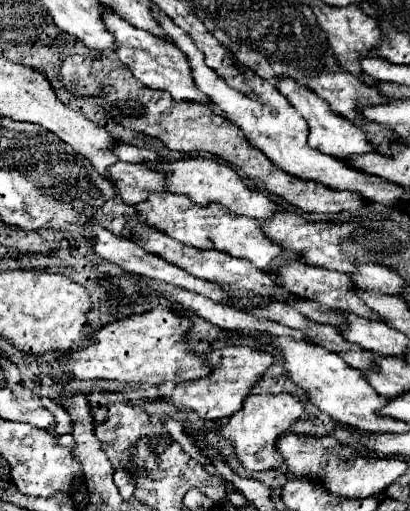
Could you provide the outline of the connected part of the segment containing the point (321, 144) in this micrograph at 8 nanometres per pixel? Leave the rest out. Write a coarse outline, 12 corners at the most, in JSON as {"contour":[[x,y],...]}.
{"contour":[[292,77],[276,89],[306,119],[308,145],[336,159],[374,151],[366,135]]}

